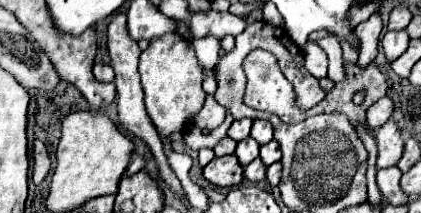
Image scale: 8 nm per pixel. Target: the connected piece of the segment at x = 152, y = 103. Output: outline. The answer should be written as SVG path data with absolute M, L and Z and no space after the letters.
M166 34L150 42L150 48L140 54L140 76L144 88L146 112L162 138L170 138L176 132L184 132L188 122L202 110L206 92L202 90L202 68L190 42L184 42L180 34Z

